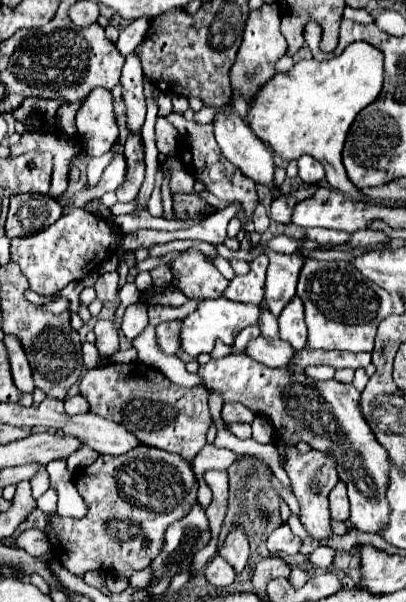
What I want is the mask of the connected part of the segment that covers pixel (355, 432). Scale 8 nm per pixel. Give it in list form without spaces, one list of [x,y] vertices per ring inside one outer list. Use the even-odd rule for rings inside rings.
[[[229,354],[221,360],[209,360],[205,366],[199,366],[197,374],[205,388],[223,396],[223,402],[241,402],[257,416],[265,416],[273,422],[277,438],[275,446],[281,454],[282,467],[285,466],[285,450],[297,442],[307,442],[311,448],[321,452],[333,452],[337,458],[337,472],[341,472],[341,480],[349,490],[349,520],[353,528],[361,532],[381,530],[389,510],[385,502],[389,454],[367,426],[357,406],[359,392],[351,384],[337,380],[317,382],[305,374],[291,374],[289,368],[269,368],[245,354]]]

